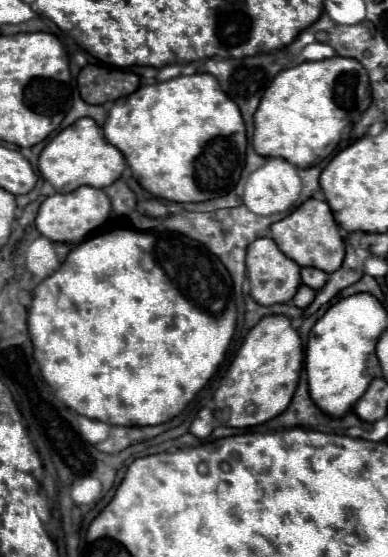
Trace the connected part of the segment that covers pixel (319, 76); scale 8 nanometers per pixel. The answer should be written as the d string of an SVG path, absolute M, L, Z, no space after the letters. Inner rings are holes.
M334 55L330 59L304 61L296 67L284 69L274 77L274 81L270 81L254 113L254 125L256 125L254 151L262 157L286 157L286 161L302 169L318 165L320 161L324 161L328 155L334 153L342 137L342 129L348 123L354 123L368 109L368 105L370 105L368 73L362 67L362 63L352 57Z

